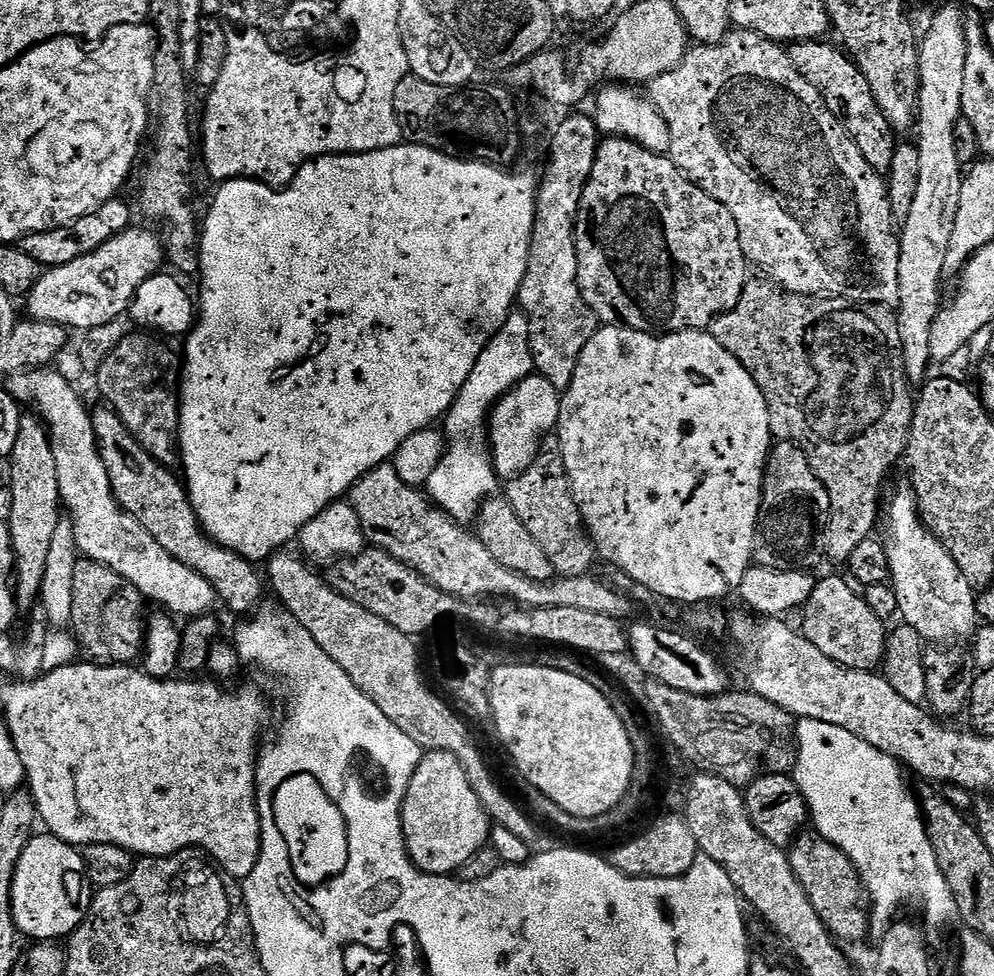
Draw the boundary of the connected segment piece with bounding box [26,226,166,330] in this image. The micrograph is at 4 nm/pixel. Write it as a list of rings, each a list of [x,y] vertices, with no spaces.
[[[128,227],[122,234],[110,238],[110,242],[98,246],[98,250],[82,258],[74,258],[74,262],[66,262],[66,266],[47,269],[34,286],[34,290],[26,297],[27,315],[33,320],[60,324],[69,330],[87,330],[121,319],[131,309],[132,299],[138,293],[138,288],[146,282],[146,278],[157,275],[161,271],[160,263],[163,265],[166,260],[163,239],[159,235],[155,236],[151,227],[136,227]]]

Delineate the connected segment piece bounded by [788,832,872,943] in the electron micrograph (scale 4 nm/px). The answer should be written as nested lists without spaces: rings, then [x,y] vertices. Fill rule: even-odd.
[[[803,832],[791,843],[788,861],[828,931],[843,943],[860,941],[872,926],[872,919],[864,885],[849,856],[824,837]]]

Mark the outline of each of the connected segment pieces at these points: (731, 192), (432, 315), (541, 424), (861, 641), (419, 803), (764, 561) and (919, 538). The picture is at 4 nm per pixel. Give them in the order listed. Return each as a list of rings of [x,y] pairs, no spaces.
[[[732,30],[720,44],[689,47],[684,55],[684,61],[674,70],[650,81],[650,88],[652,105],[660,111],[662,118],[666,118],[670,126],[670,158],[688,179],[693,180],[703,192],[722,202],[722,206],[726,206],[730,214],[734,214],[734,222],[738,222],[742,250],[749,265],[756,267],[757,264],[758,267],[765,268],[769,272],[765,273],[781,288],[799,296],[831,298],[855,302],[860,306],[899,305],[900,236],[898,221],[892,214],[885,177],[875,172],[870,162],[866,162],[866,158],[862,158],[862,150],[858,150],[858,146],[844,129],[840,117],[828,109],[820,96],[820,91],[810,86],[810,82],[806,82],[802,74],[798,74],[787,47],[781,46],[775,40],[767,40],[765,36],[759,36],[756,32]]]
[[[401,142],[393,148],[386,150],[374,150],[373,152],[354,152],[342,156],[319,156],[316,160],[308,160],[298,170],[292,183],[286,188],[268,188],[256,180],[225,180],[219,185],[216,197],[208,208],[208,213],[203,213],[202,227],[198,232],[198,277],[200,276],[200,300],[198,296],[198,319],[194,327],[188,332],[188,364],[186,360],[186,375],[182,380],[182,387],[178,392],[180,405],[180,450],[182,453],[183,467],[188,467],[188,500],[196,511],[200,520],[200,527],[204,534],[222,547],[237,552],[242,558],[253,562],[267,561],[276,555],[288,543],[299,537],[302,526],[306,526],[322,510],[326,510],[329,504],[343,501],[351,493],[353,486],[362,476],[370,470],[374,470],[380,464],[387,464],[395,456],[398,446],[410,438],[410,434],[418,434],[418,430],[433,427],[441,418],[447,417],[453,402],[458,398],[462,386],[466,386],[466,378],[470,378],[470,370],[474,370],[474,362],[486,350],[490,338],[498,334],[502,322],[514,311],[522,286],[522,278],[526,278],[526,266],[530,254],[530,242],[534,230],[534,218],[536,217],[536,190],[537,177],[528,172],[512,172],[494,164],[482,164],[479,160],[459,160],[453,156],[442,154],[433,148],[427,148],[421,144],[409,144]]]
[[[533,374],[525,378],[518,386],[507,392],[495,406],[486,421],[486,436],[490,441],[490,456],[494,461],[494,471],[501,481],[510,482],[516,476],[523,474],[541,455],[540,443],[548,431],[555,429],[560,422],[560,393],[557,388],[550,386],[546,378]]]
[[[843,576],[820,578],[803,605],[801,635],[813,642],[822,654],[844,668],[863,672],[875,671],[884,660],[888,628],[885,621],[875,617],[866,606],[863,595]]]
[[[425,751],[420,758],[420,765],[410,778],[410,786],[400,805],[400,821],[404,831],[404,842],[408,857],[421,872],[432,876],[447,876],[459,873],[462,862],[467,862],[473,854],[478,854],[490,840],[490,817],[482,806],[470,778],[460,765],[460,760],[449,752]]]
[[[785,440],[773,443],[772,451],[768,453],[768,464],[764,467],[764,493],[760,499],[760,513],[758,514],[758,522],[756,523],[756,537],[754,538],[754,550],[752,551],[752,559],[757,565],[762,567],[770,567],[778,571],[805,571],[815,569],[814,566],[824,556],[824,531],[828,525],[828,515],[830,514],[830,494],[826,494],[826,486],[822,486],[822,482],[818,478],[818,474],[814,474],[814,470],[808,461],[808,455],[797,446]]]
[[[904,486],[897,490],[892,505],[889,508],[887,505],[886,520],[887,516],[886,554],[892,571],[890,583],[898,594],[899,615],[903,623],[913,627],[924,642],[967,641],[978,627],[977,593],[972,584],[966,582],[966,574],[958,562],[954,562],[946,546],[942,546],[940,539],[924,525],[911,487]]]

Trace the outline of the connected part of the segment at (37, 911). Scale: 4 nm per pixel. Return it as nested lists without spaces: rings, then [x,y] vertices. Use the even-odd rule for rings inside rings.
[[[33,835],[29,839],[22,850],[22,858],[16,863],[12,875],[12,923],[21,937],[29,936],[32,942],[60,942],[84,921],[86,908],[80,905],[80,899],[84,896],[84,884],[86,888],[86,869],[83,855],[73,845],[54,835],[43,835]]]

